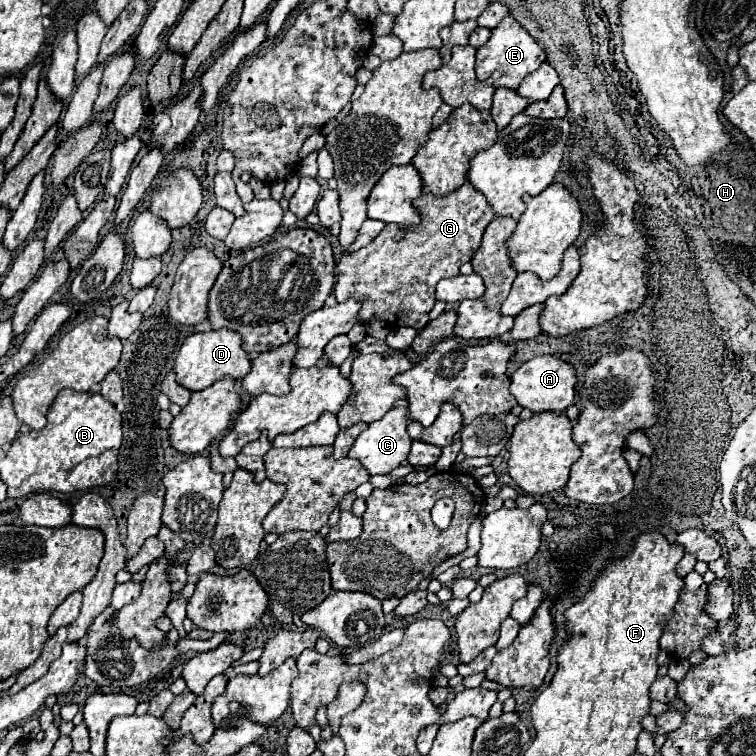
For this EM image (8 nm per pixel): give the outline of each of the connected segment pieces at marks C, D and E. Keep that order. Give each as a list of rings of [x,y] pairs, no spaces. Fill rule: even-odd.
[[[394,407],[390,409],[380,421],[376,423],[370,423],[366,431],[362,431],[358,435],[358,439],[354,441],[348,457],[354,457],[358,459],[366,471],[370,475],[386,475],[390,473],[394,467],[398,467],[406,457],[408,457],[408,449],[410,449],[410,443],[412,439],[408,437],[408,409],[406,407]]]
[[[218,329],[218,331],[204,331],[204,333],[192,333],[182,343],[176,359],[174,359],[174,373],[176,381],[184,385],[190,391],[202,391],[208,385],[212,385],[216,379],[228,375],[234,379],[242,379],[246,373],[250,373],[252,361],[248,353],[242,349],[240,335],[230,329]]]
[[[508,15],[496,29],[492,29],[492,37],[488,39],[488,43],[476,51],[476,75],[480,81],[486,81],[496,73],[498,75],[498,79],[494,81],[496,87],[518,89],[520,81],[524,81],[524,77],[536,71],[544,61],[546,61],[544,49],[530,37],[530,33],[514,17]]]

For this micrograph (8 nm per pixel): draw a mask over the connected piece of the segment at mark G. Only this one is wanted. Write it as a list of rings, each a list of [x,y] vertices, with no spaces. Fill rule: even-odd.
[[[468,179],[450,195],[422,195],[414,205],[422,213],[422,223],[406,227],[402,239],[394,239],[400,225],[386,225],[370,245],[348,253],[338,261],[338,277],[334,285],[334,295],[338,293],[336,301],[340,303],[350,297],[362,299],[364,307],[360,311],[360,323],[380,317],[390,325],[422,329],[428,323],[426,315],[436,303],[436,283],[460,275],[460,267],[474,257],[484,229],[494,219],[492,205],[484,201],[482,193],[476,193],[476,189],[468,185]]]

